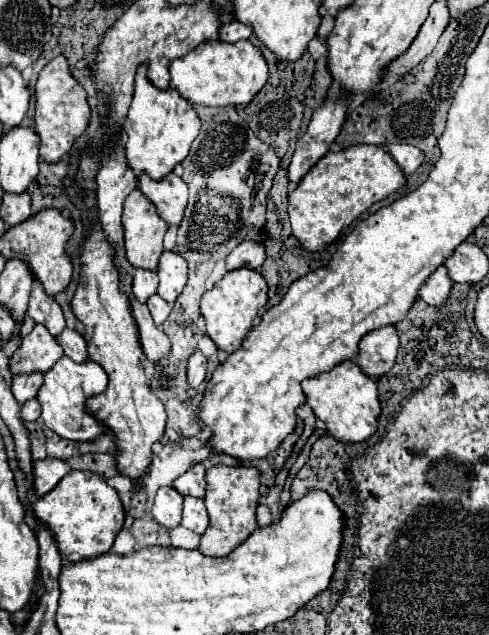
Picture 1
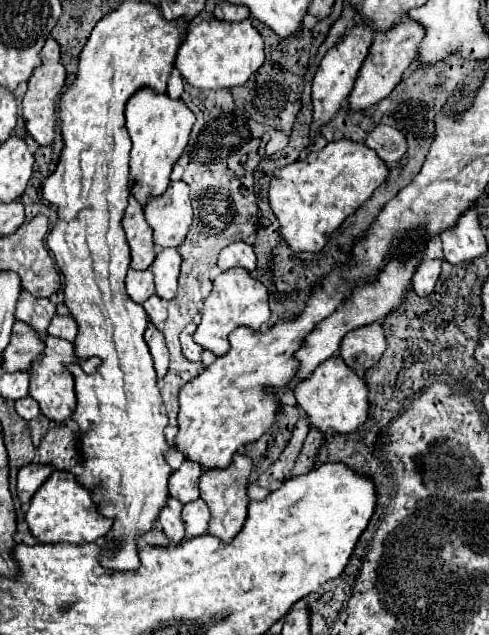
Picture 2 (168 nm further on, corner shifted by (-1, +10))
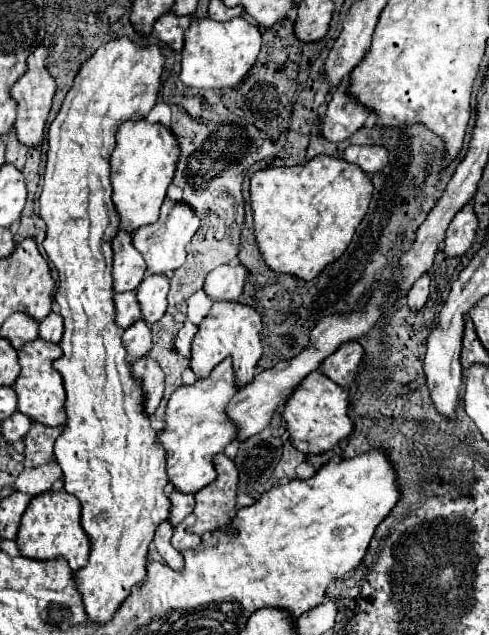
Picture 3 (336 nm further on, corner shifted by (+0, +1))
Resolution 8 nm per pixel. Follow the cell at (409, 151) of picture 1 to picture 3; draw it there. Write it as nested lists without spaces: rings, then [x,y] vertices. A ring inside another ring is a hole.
[[[349,146],[343,154],[347,162],[359,164],[367,174],[377,174],[389,164],[389,152],[385,146]]]

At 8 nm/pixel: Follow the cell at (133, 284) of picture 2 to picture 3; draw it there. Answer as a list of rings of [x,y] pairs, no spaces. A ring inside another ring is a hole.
[[[137,290],[115,294],[115,306],[117,306],[117,322],[121,328],[127,328],[141,318],[141,306],[137,300]]]

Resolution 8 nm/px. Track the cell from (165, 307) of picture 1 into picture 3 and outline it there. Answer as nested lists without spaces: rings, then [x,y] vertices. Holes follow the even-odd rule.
[[[139,320],[133,326],[129,326],[123,334],[123,344],[127,346],[127,352],[129,352],[127,358],[131,358],[133,362],[135,358],[145,356],[151,350],[151,338],[153,338],[153,332],[149,322]]]

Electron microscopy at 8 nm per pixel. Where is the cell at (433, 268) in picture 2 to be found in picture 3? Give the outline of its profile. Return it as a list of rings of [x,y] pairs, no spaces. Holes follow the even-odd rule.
[[[423,274],[419,282],[415,284],[415,288],[411,288],[411,292],[407,294],[407,306],[411,310],[421,310],[425,306],[427,296],[429,296],[429,284],[431,284],[429,274]]]

